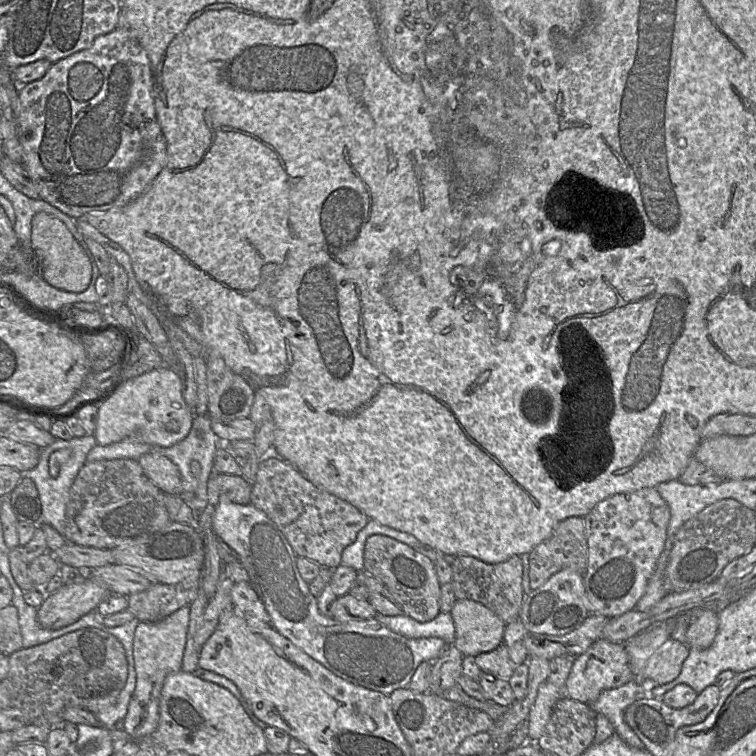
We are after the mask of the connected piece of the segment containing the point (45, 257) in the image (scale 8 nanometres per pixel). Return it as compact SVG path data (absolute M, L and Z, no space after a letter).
M46 212L36 213L31 220L30 237L30 248L37 259L38 273L49 285L72 293L83 292L88 288L92 276L91 264L61 220Z

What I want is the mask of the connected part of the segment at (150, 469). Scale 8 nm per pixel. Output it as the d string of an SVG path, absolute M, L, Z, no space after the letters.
M149 452L143 454L138 462L145 475L163 493L181 495L181 474L179 468L170 459L158 452Z

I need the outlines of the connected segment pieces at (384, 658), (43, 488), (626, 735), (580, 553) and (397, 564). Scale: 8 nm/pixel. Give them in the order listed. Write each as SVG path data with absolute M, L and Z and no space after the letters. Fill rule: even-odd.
M220 494L212 529L220 540L223 540L240 557L240 564L249 576L249 583L264 604L270 617L270 625L296 647L315 661L330 670L336 676L352 684L390 695L394 690L405 688L419 666L424 661L433 662L445 642L441 638L410 639L399 635L375 618L338 622L320 613L317 599L300 576L296 566L296 554L286 537L267 515L249 504L240 505L232 502L224 494Z
M93 434L84 437L73 437L70 440L56 439L51 445L40 449L40 458L38 465L27 472L21 472L22 477L30 478L36 485L41 501L42 513L40 524L49 524L64 537L66 530L66 506L70 496L70 489L77 477L80 469L86 463L88 452L97 444ZM63 448L71 450L69 460L62 465L57 477L52 477L49 473L49 459L55 452Z
M632 678L620 687L603 691L596 701L588 704L597 714L603 714L609 719L615 734L628 745L638 749L644 749L644 744L625 722L624 714L627 707L635 701L653 697L647 687L647 682Z
M574 516L561 521L551 536L529 553L529 584L531 589L538 589L552 575L566 568L574 569L584 575L587 559L588 546L583 517Z
M372 535L364 548L364 572L378 579L404 615L425 623L440 611L440 583L433 562L410 546L384 535Z

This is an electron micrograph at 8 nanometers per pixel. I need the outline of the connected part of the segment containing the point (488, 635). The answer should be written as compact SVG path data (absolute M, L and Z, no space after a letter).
M456 600L450 611L454 626L453 645L463 656L490 652L503 643L505 623L473 600Z

